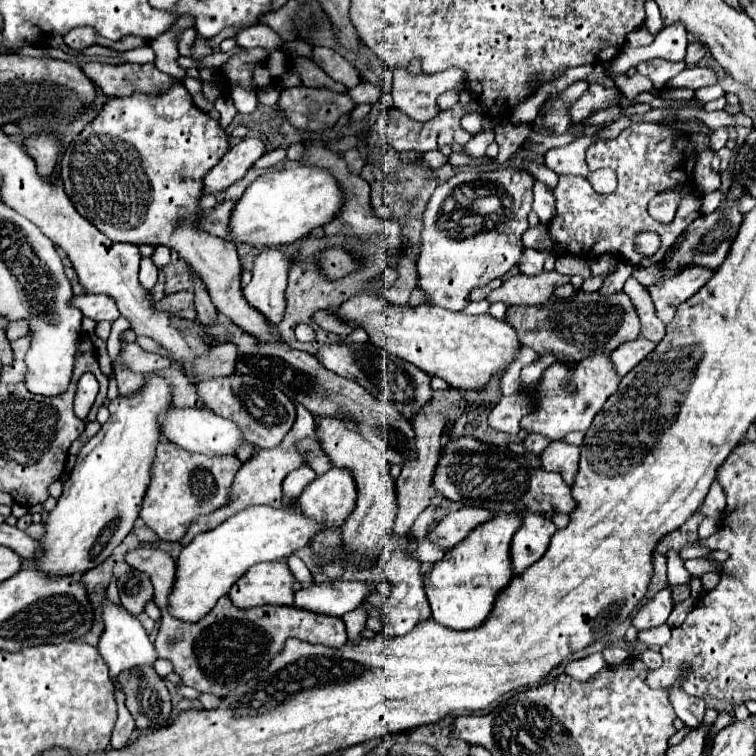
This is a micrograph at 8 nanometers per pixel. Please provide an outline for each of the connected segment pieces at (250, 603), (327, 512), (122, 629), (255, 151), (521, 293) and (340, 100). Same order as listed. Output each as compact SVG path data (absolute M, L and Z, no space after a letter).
M262 562L250 566L246 574L230 588L228 596L240 610L262 606L262 604L282 604L292 606L294 574L286 562Z
M332 468L330 472L326 472L324 476L318 476L298 498L298 504L302 508L302 512L316 520L318 524L322 524L324 528L340 528L346 518L350 516L350 512L356 506L356 486L354 486L354 478L350 478L348 470L342 468Z
M104 598L102 600L102 620L104 620L104 632L100 636L98 650L100 650L102 658L106 660L106 664L110 668L112 680L116 680L116 676L122 670L128 670L128 668L134 668L134 666L144 666L144 664L154 664L156 662L156 652L154 652L154 646L152 646L152 642L150 642L144 626L124 606L114 604L108 598Z
M242 138L232 146L222 160L204 176L204 194L220 194L248 172L248 168L264 154L264 142L260 138Z
M542 272L534 278L516 274L502 282L500 288L492 290L486 300L490 304L504 302L506 306L540 306L546 304L556 286L566 284L568 278L558 272Z
M296 86L282 90L278 106L284 110L286 120L298 130L324 130L334 126L344 114L350 114L356 104L348 94Z

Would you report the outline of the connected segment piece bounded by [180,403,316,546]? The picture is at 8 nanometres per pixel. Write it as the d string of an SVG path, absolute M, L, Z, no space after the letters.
M296 403L295 406L296 410L298 410L296 424L294 424L294 428L290 430L290 434L284 438L284 442L282 442L278 448L272 448L272 450L258 450L256 456L254 456L250 462L246 462L246 464L238 470L238 474L236 474L236 478L234 478L234 482L232 482L232 486L230 486L228 504L226 504L224 508L214 510L212 514L206 514L206 516L196 518L196 520L190 524L190 530L182 536L182 540L180 540L182 546L190 544L196 534L202 534L202 532L206 532L206 530L216 528L216 526L218 526L220 522L224 522L228 516L232 516L232 514L236 514L236 512L248 508L248 506L260 506L260 504L274 506L274 508L280 508L280 506L282 506L282 480L284 480L292 470L296 470L298 466L304 464L304 456L296 450L296 442L302 440L302 438L306 438L306 436L316 438L316 422L314 422L314 418L310 416L310 412L308 412L302 404Z

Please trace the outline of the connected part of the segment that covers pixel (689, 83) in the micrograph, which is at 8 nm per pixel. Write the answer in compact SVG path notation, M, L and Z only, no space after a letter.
M704 66L684 68L678 76L666 82L668 88L692 88L692 90L698 90L702 86L712 86L712 84L716 84L716 74L714 70Z

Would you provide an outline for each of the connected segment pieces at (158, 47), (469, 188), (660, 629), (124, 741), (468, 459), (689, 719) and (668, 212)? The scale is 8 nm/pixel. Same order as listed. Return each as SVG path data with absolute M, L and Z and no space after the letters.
M164 32L158 38L154 38L150 42L152 50L156 52L156 68L164 74L170 74L174 80L184 80L186 78L186 70L178 64L178 42L172 36L174 32Z
M500 166L498 170L458 172L434 190L424 212L424 228L420 234L420 252L416 262L420 274L418 286L428 292L426 304L460 312L470 304L468 296L474 286L484 286L494 278L502 278L502 274L518 264L522 254L522 234L528 230L526 216L532 210L532 186L534 180L528 172Z
M662 624L662 626L656 626L656 628L650 628L650 630L642 630L638 634L638 640L644 642L646 646L664 646L668 640L670 640L670 628L668 624Z
M121 689L116 690L115 699L118 707L118 718L110 746L114 749L120 749L127 746L130 736L135 729L135 720L126 708L125 694Z
M456 438L442 448L442 458L434 474L434 486L452 502L462 502L464 506L482 506L490 512L528 510L542 514L572 514L576 508L570 486L562 482L558 472L540 470L528 460L518 460L518 456L508 448L484 446L474 438Z
M670 686L666 688L670 692L670 702L676 710L676 716L686 724L686 726L692 726L692 728L698 728L702 718L704 718L704 712L706 712L706 704L696 698L696 696L690 696L686 694L682 688L678 686Z
M668 192L668 194L658 194L650 206L648 206L648 212L654 220L662 222L662 224L668 224L674 214L676 214L676 208L678 208L678 202L682 200L682 194L680 192Z

